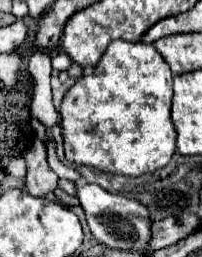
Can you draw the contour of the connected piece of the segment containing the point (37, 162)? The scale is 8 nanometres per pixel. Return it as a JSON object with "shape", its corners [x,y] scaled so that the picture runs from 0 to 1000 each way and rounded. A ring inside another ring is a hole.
{"shape":[[[168,541],[129,588],[139,673],[119,689],[129,743],[168,767],[228,767],[287,728],[287,681],[238,650],[228,572],[198,541]]]}

